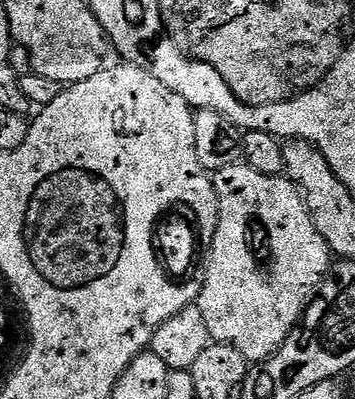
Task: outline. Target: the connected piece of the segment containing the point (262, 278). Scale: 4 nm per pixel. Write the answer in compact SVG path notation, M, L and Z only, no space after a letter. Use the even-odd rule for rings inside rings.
M239 162L217 169L213 173L212 179L216 190L216 198L218 199L218 225L216 226L214 239L209 241L208 244L210 253L206 256L206 273L203 274L202 284L200 283L198 288L196 307L200 310L200 314L204 314L204 322L208 326L211 341L227 344L236 350L240 350L240 354L244 354L247 362L261 362L274 355L278 347L299 327L302 315L306 313L306 308L314 299L318 287L322 284L322 279L330 271L332 253L328 242L324 242L320 230L316 230L315 224L312 223L312 214L308 214L308 206L304 202L302 193L299 192L298 187L291 180L286 179L285 175L269 176L268 174L260 174L260 170L252 170L252 166Z

